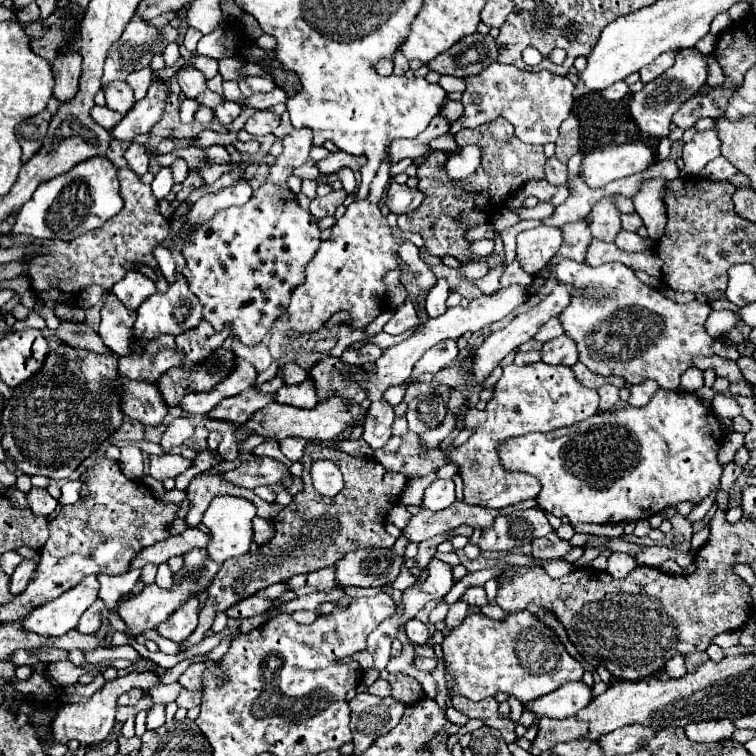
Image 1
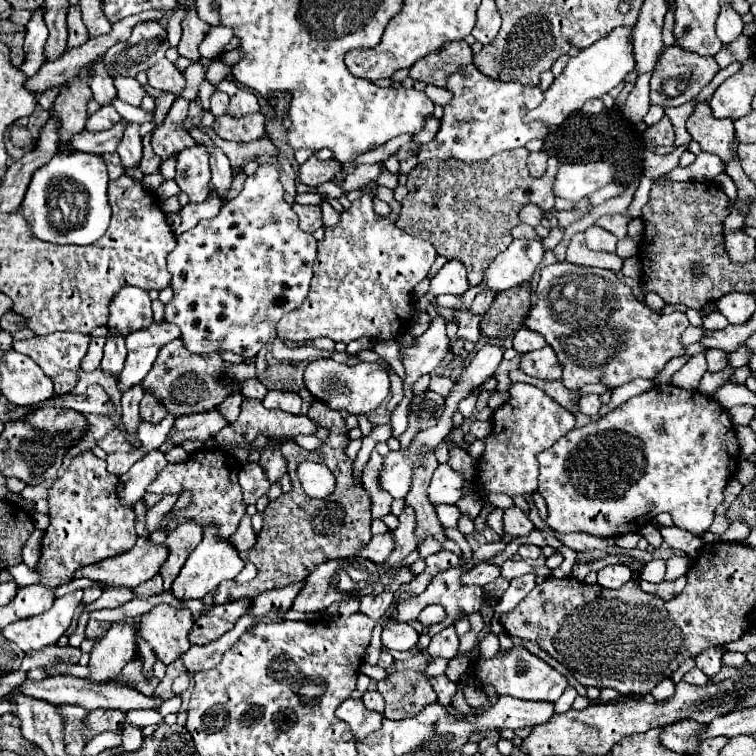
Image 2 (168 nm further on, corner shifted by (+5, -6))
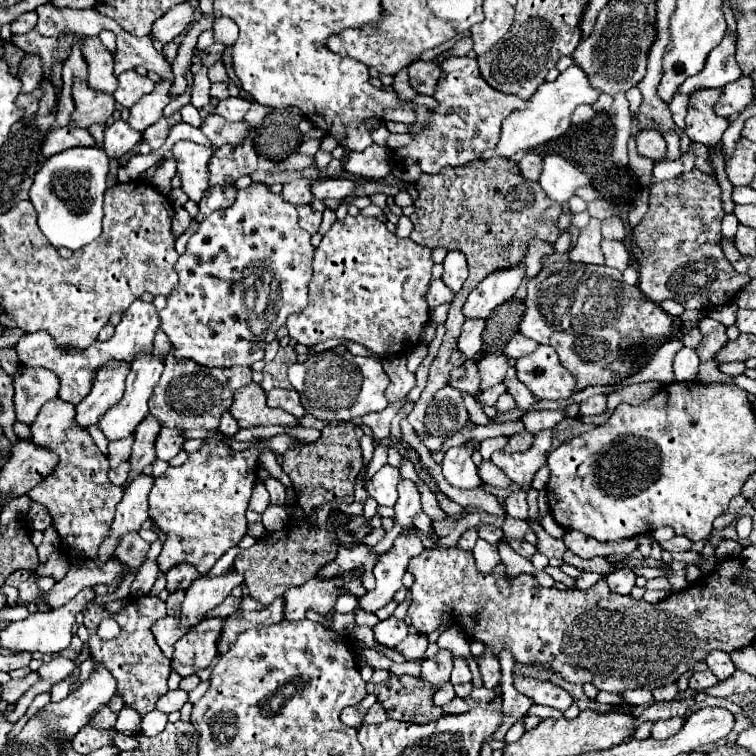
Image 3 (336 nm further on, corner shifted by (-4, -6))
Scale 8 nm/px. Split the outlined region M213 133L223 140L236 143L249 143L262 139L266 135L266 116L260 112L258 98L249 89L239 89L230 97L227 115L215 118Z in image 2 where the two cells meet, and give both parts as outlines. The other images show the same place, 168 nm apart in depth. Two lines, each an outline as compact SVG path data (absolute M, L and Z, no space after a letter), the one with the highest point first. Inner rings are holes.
M239 89L234 96L230 97L227 115L240 117L250 115L250 113L260 111L258 98L249 89Z
M258 111L240 117L225 115L215 118L213 133L227 141L253 142L267 136L266 116Z

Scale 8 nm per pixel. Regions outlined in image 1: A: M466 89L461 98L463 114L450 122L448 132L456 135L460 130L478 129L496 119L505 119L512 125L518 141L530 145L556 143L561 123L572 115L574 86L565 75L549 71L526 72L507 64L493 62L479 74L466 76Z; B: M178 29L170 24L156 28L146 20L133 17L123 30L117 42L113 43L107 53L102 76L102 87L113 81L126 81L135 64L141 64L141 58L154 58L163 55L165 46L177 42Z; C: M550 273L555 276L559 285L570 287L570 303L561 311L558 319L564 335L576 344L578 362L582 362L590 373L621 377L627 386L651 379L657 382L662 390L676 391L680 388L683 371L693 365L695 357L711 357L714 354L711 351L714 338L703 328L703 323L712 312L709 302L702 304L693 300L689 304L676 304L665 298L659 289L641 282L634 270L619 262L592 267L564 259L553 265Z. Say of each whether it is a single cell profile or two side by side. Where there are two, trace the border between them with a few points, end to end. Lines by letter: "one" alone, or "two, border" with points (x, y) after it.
A: one
B: one
C: one

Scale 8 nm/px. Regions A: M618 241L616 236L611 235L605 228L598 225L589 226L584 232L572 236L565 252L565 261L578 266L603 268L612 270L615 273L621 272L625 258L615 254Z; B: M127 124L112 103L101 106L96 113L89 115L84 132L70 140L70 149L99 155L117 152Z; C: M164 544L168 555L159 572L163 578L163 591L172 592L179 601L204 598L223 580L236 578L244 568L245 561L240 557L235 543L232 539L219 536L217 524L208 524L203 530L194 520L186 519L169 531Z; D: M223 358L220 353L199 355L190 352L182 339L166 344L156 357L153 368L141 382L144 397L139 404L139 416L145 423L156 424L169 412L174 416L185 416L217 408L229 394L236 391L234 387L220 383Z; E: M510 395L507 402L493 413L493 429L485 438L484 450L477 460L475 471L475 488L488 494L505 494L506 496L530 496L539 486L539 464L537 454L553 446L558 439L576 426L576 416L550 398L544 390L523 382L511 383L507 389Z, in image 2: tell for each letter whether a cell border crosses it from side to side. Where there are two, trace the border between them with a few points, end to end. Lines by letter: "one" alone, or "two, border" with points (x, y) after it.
A: two, border (583, 232), (584, 241), (592, 250), (614, 253)
B: two, border (121, 119), (108, 129), (97, 131), (85, 130)
C: two, border (204, 530), (201, 539), (181, 565), (177, 575), (170, 584), (171, 591)
D: two, border (145, 393), (150, 392), (168, 412)
E: one

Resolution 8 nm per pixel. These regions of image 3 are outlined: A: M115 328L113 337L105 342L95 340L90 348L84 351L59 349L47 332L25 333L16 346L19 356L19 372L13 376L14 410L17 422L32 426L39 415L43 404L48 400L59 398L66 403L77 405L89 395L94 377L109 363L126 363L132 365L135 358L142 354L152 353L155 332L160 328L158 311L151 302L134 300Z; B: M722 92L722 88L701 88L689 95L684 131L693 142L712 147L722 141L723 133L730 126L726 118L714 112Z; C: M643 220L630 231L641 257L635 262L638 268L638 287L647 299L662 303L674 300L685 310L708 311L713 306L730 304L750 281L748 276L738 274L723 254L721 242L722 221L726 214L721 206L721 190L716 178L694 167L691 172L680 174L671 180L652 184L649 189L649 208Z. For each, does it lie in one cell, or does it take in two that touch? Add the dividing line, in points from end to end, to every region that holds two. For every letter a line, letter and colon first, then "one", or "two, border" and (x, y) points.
A: two, border (20, 367), (44, 367), (49, 369), (58, 380), (58, 397)
B: one
C: one

